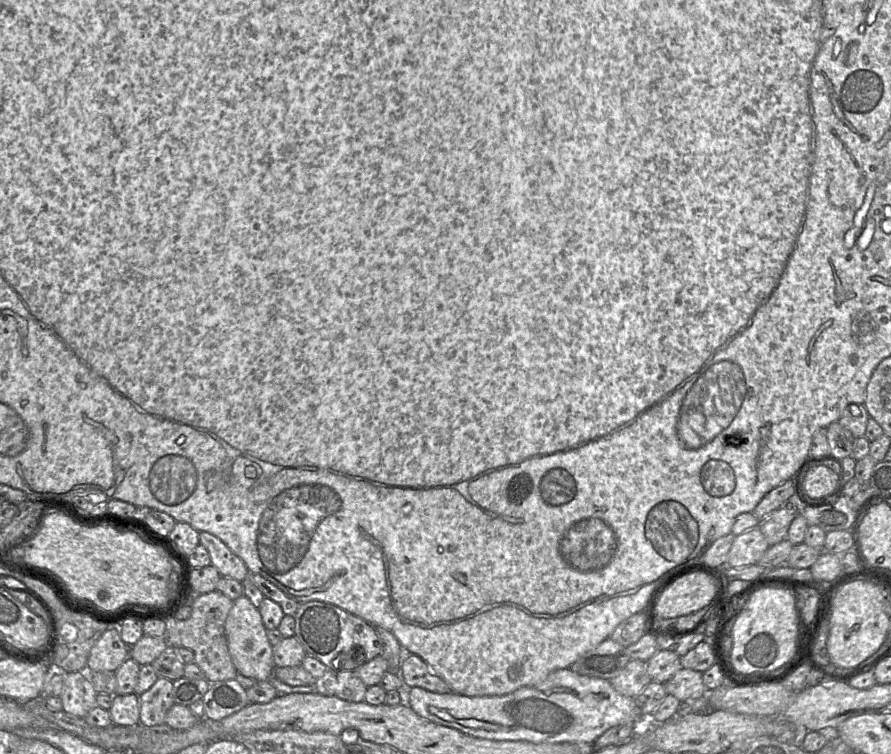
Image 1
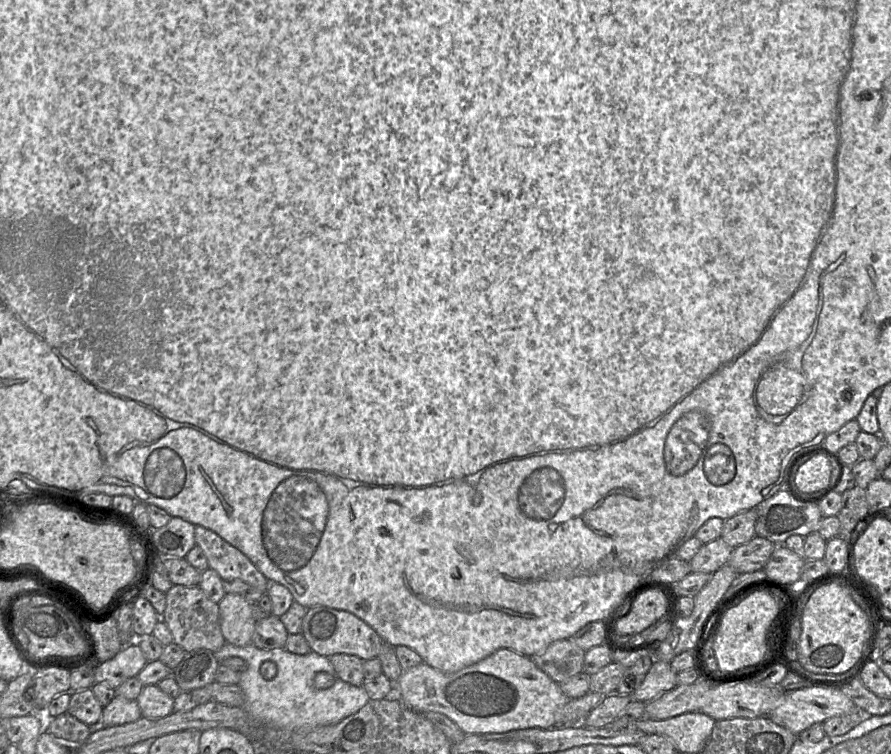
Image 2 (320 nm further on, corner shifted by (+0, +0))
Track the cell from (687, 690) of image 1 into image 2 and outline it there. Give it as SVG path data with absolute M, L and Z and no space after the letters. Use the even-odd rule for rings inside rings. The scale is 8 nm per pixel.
M655 660L642 684L628 695L647 703L677 685L677 672L671 667L670 662Z

